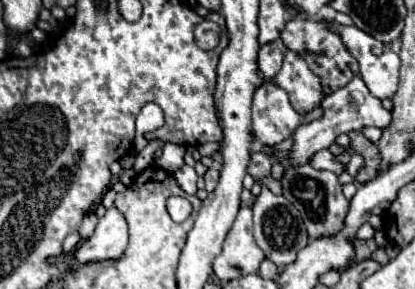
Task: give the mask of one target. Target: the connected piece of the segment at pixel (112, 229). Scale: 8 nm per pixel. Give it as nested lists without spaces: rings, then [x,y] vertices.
[[[113,205],[99,219],[95,233],[75,249],[75,257],[79,263],[119,259],[127,249],[127,239],[127,221]]]

